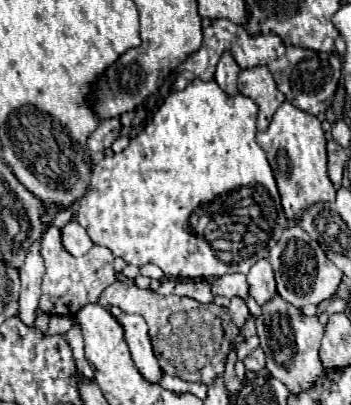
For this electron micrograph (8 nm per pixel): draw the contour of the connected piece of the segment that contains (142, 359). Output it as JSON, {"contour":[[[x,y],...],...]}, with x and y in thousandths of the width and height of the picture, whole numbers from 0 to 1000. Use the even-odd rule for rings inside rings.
{"contour":[[[305,758],[305,763],[356,817],[356,842],[368,852],[385,906],[402,916],[402,926],[419,941],[447,946],[459,936],[459,911],[453,911],[447,881],[436,877],[436,862],[430,862],[413,788],[402,778],[368,778],[368,773],[345,768],[339,758]]]}

